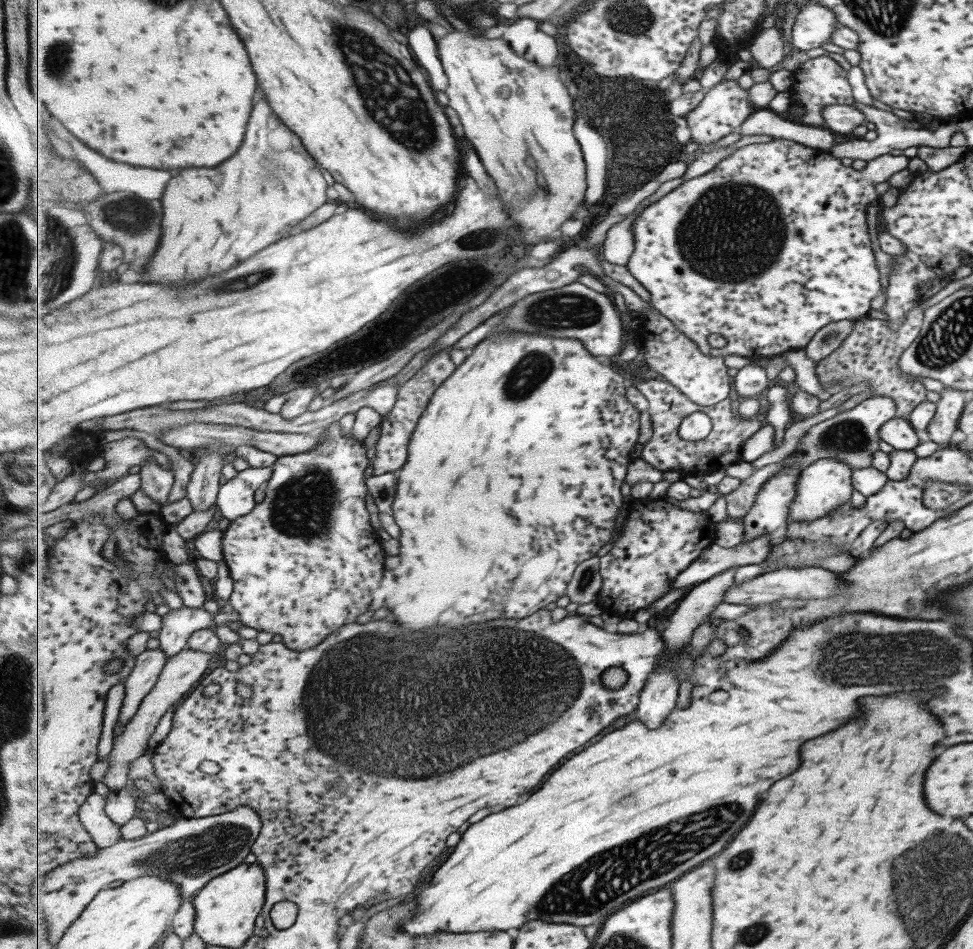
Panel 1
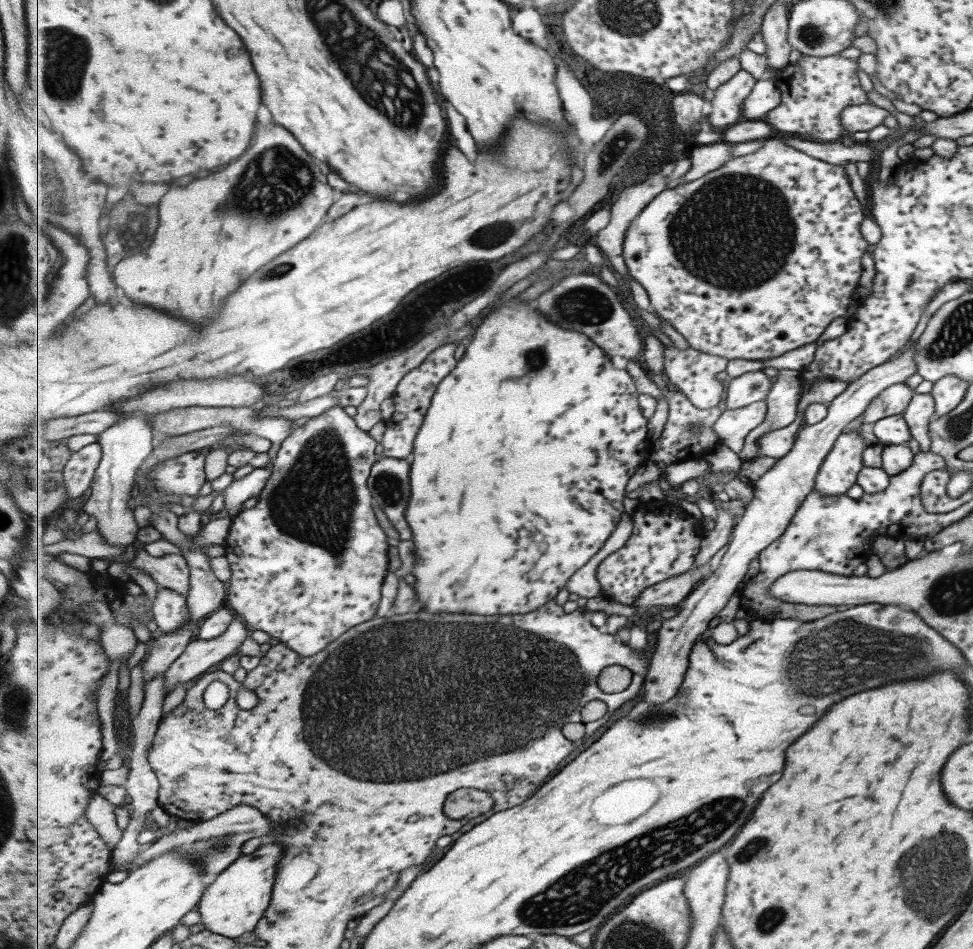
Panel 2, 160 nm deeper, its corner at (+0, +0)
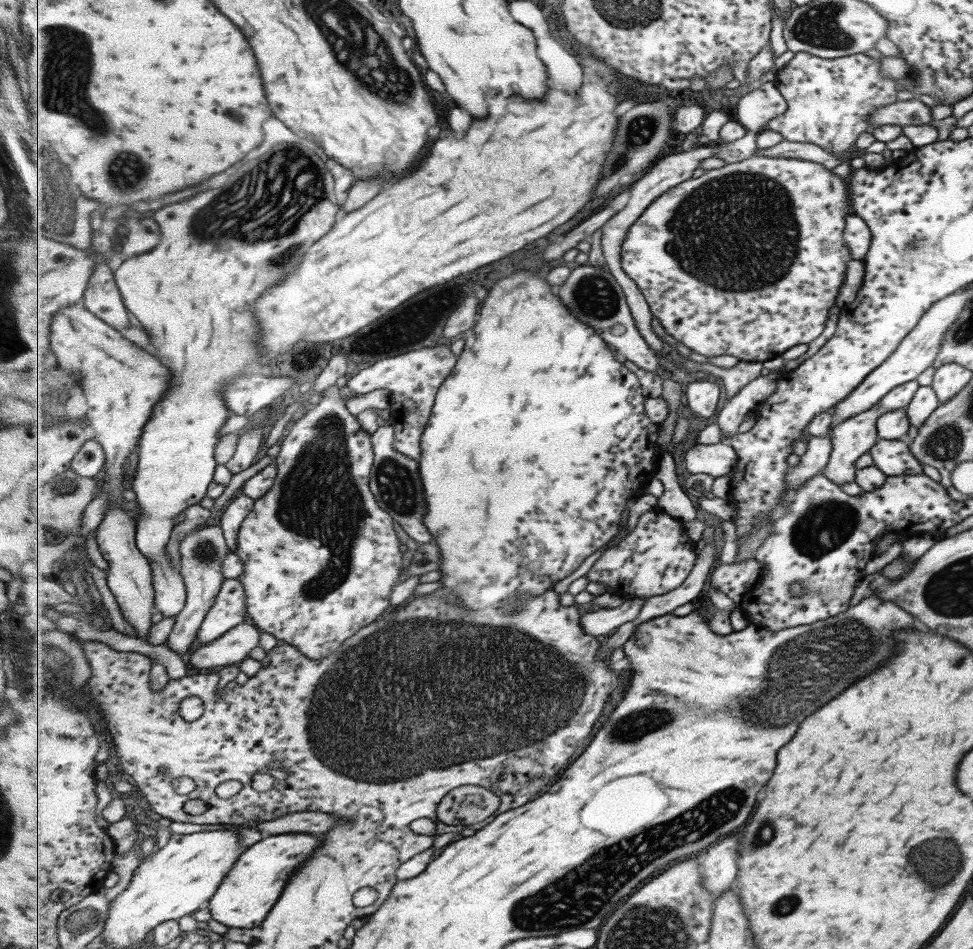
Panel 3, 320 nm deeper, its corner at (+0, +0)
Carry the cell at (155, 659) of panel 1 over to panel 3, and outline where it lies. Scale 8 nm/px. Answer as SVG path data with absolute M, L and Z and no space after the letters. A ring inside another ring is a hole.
M220 525L203 527L196 534L183 538L180 552L183 562L181 571L187 586L188 599L186 607L178 614L177 622L166 644L173 652L182 656L189 648L197 645L198 630L226 581L222 564L229 555L229 548L223 528Z

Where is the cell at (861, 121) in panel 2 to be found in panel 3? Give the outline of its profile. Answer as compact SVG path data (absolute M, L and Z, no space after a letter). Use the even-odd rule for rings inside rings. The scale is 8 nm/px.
M914 95L911 100L894 101L885 107L875 109L868 116L868 131L881 125L923 126L931 120L930 108L921 104Z

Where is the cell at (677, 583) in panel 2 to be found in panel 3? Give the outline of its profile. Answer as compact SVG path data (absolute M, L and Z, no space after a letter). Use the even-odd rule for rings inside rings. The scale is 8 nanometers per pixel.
M646 598L629 599L619 608L605 608L582 615L582 627L587 634L593 636L610 636L619 626L631 622L641 612Z

